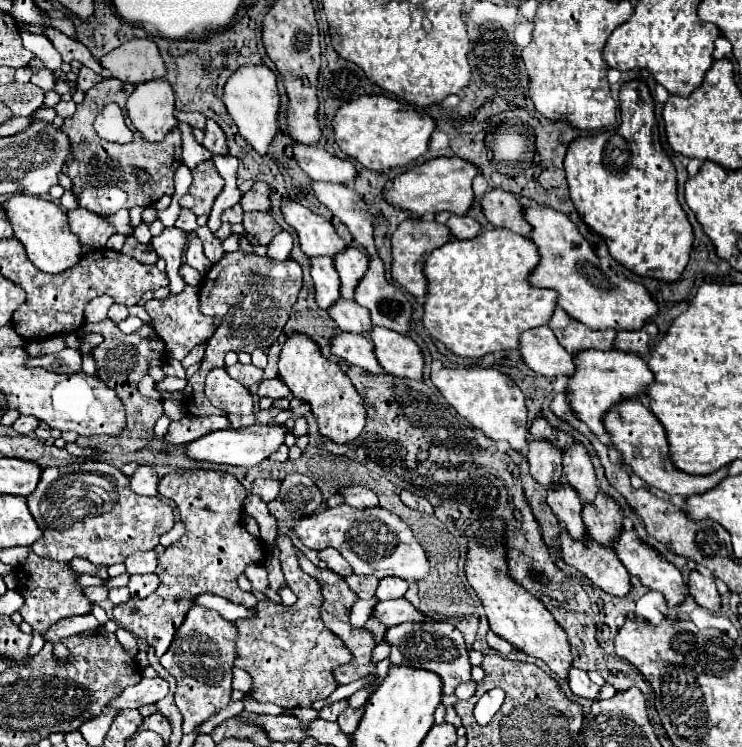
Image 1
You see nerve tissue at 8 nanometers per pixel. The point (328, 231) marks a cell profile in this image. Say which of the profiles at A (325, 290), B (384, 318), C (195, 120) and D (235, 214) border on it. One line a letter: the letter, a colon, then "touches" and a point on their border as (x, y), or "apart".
A: touches (322, 256)
B: apart
C: apart
D: apart

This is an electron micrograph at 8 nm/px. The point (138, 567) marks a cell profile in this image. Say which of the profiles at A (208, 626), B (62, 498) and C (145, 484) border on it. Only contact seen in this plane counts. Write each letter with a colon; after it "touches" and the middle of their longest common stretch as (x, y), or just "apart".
A: apart
B: touches (137, 552)
C: apart

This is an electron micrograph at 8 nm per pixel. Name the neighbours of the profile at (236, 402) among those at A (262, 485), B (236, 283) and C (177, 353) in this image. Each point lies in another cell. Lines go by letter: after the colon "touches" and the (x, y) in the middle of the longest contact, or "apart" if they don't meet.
A: apart
B: touches (203, 387)
C: apart

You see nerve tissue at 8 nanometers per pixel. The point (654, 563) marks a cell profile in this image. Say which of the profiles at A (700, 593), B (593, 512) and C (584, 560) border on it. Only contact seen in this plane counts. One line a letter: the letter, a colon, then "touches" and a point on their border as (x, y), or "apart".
A: touches (686, 585)
B: touches (616, 537)
C: touches (620, 560)

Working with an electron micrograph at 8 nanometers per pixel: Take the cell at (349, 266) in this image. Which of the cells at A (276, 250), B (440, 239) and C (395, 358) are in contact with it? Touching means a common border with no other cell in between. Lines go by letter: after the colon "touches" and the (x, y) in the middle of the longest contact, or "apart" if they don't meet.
A: apart
B: apart
C: apart

